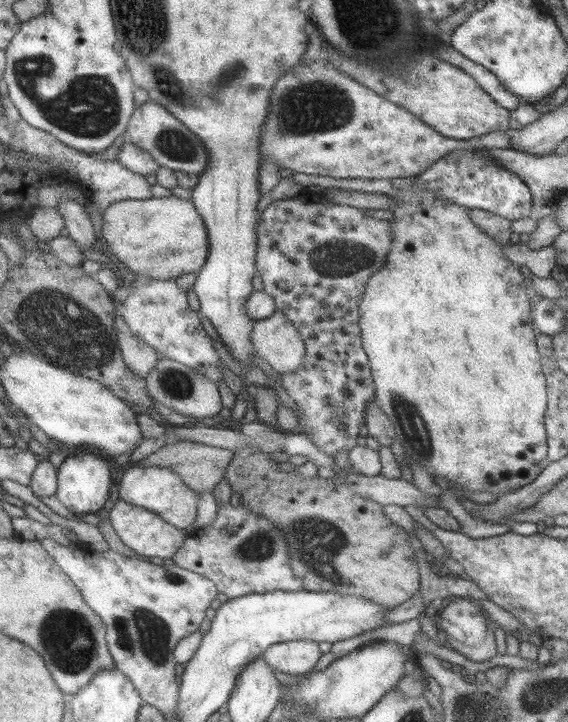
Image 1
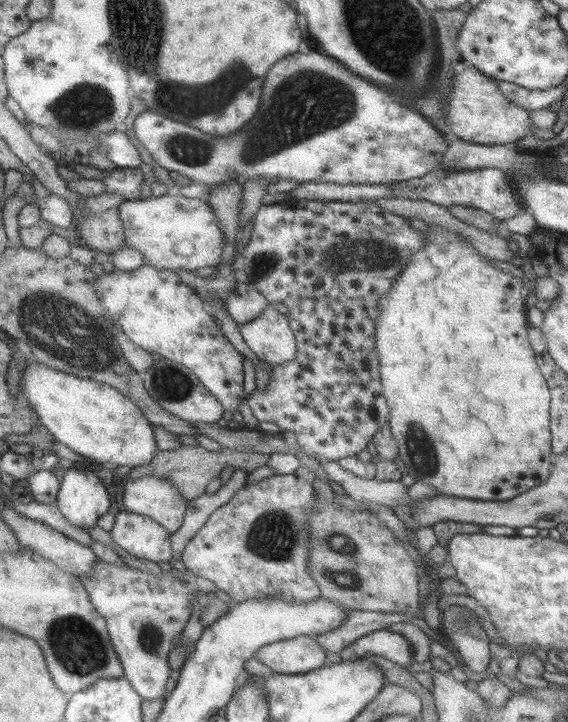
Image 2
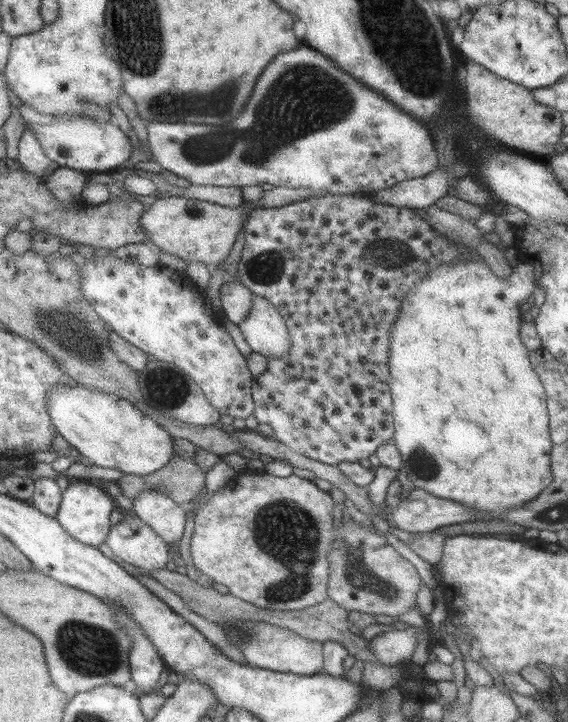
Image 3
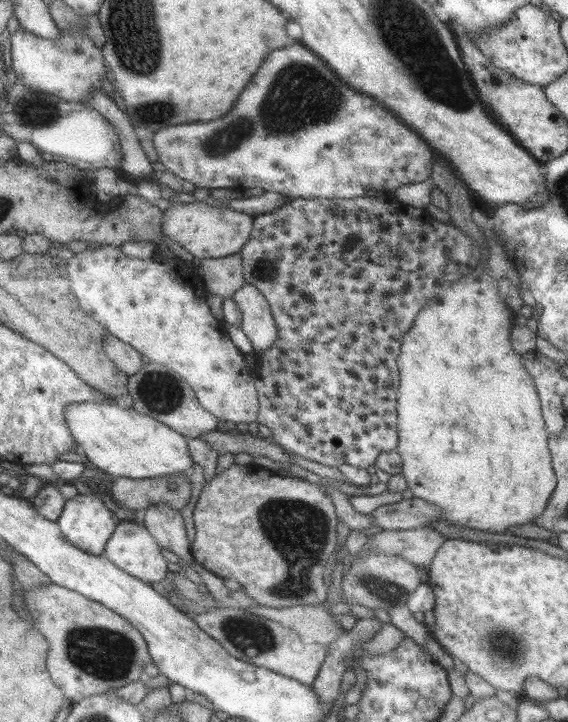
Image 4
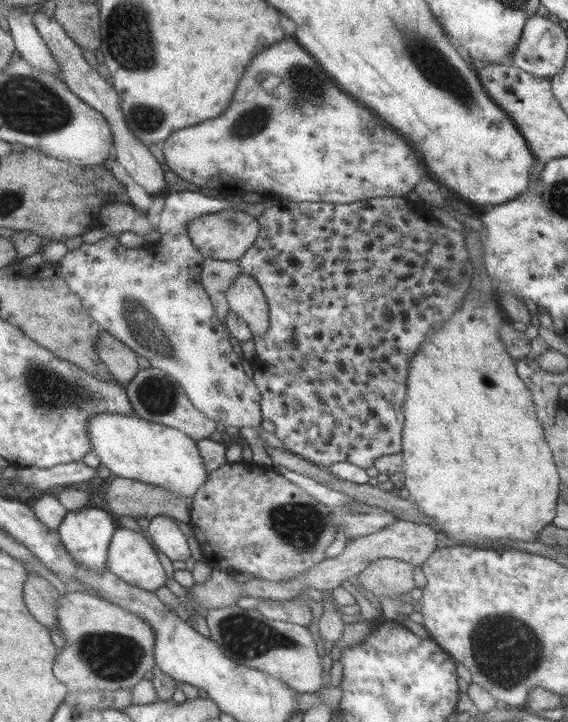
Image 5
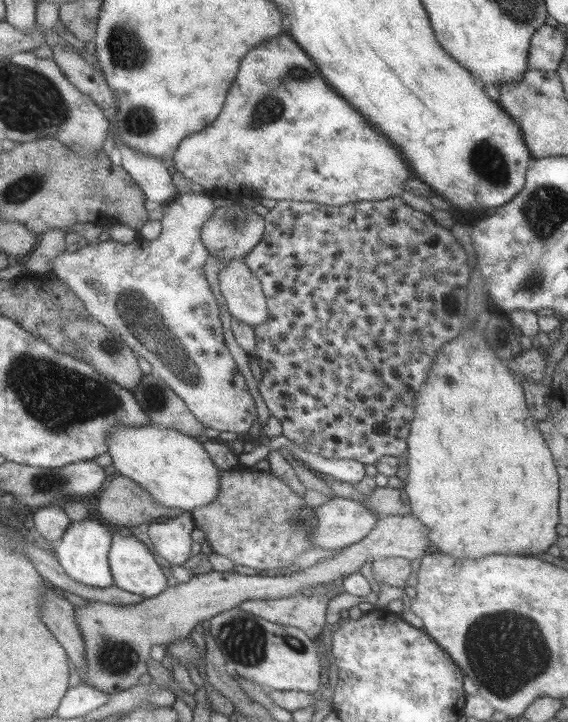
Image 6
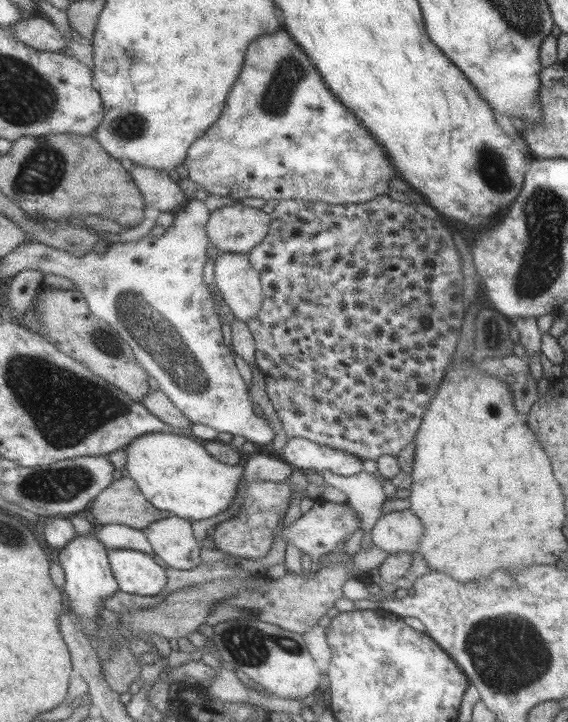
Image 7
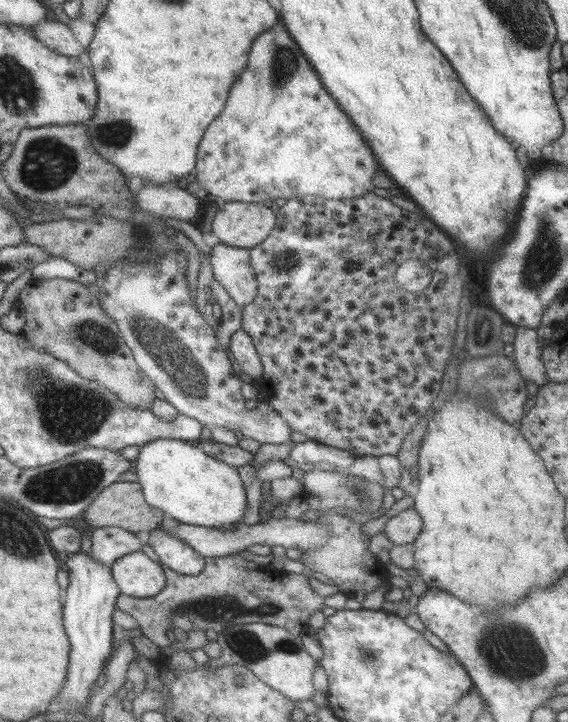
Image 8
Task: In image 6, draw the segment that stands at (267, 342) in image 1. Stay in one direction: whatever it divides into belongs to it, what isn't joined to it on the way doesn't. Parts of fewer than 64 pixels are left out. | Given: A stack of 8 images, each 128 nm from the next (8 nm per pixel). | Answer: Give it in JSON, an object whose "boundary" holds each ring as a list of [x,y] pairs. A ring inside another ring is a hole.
{"boundary":[[[244,257],[226,262],[218,278],[220,290],[233,318],[254,328],[268,319],[267,298],[262,283],[248,269]]]}

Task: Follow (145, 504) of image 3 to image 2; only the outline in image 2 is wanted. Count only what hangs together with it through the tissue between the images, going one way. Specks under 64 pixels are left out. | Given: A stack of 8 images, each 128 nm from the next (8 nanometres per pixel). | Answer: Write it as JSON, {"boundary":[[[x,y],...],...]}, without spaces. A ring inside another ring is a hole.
{"boundary":[[[158,476],[128,480],[122,502],[128,511],[152,518],[170,534],[182,526],[189,503],[170,480]]]}

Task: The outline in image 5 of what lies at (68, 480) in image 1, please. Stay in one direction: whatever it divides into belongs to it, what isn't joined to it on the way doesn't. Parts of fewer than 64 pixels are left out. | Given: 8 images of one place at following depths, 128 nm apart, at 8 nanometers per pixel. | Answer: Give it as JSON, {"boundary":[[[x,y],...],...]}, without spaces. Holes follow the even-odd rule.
{"boundary":[[[90,503],[84,508],[66,512],[64,520],[60,522],[58,528],[60,542],[64,544],[66,552],[86,570],[94,572],[104,572],[107,570],[108,550],[110,540],[116,530],[116,524],[112,520],[112,514],[106,509]]]}

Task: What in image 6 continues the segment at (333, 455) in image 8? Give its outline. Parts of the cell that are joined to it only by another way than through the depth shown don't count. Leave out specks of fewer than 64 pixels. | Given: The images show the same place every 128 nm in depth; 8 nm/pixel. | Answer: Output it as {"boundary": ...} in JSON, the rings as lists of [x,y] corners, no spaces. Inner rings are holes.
{"boundary":[[[284,435],[270,438],[269,445],[256,445],[250,453],[240,453],[238,456],[239,466],[252,467],[255,463],[266,459],[270,447],[278,451],[280,448],[288,448],[291,450],[291,454],[297,460],[303,462],[312,472],[318,471],[323,473],[323,475],[330,475],[342,482],[354,484],[354,482],[360,482],[367,475],[365,464],[360,461],[324,458],[322,455],[302,449],[300,445],[296,445],[294,441],[286,438]]]}

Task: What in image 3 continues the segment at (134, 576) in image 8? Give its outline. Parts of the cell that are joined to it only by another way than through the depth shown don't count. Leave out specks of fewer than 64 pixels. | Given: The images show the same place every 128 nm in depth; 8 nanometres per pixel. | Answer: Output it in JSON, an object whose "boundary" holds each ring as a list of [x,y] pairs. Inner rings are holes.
{"boundary":[[[124,512],[122,520],[111,526],[106,544],[114,556],[147,575],[166,569],[171,561],[169,544],[132,512]]]}

